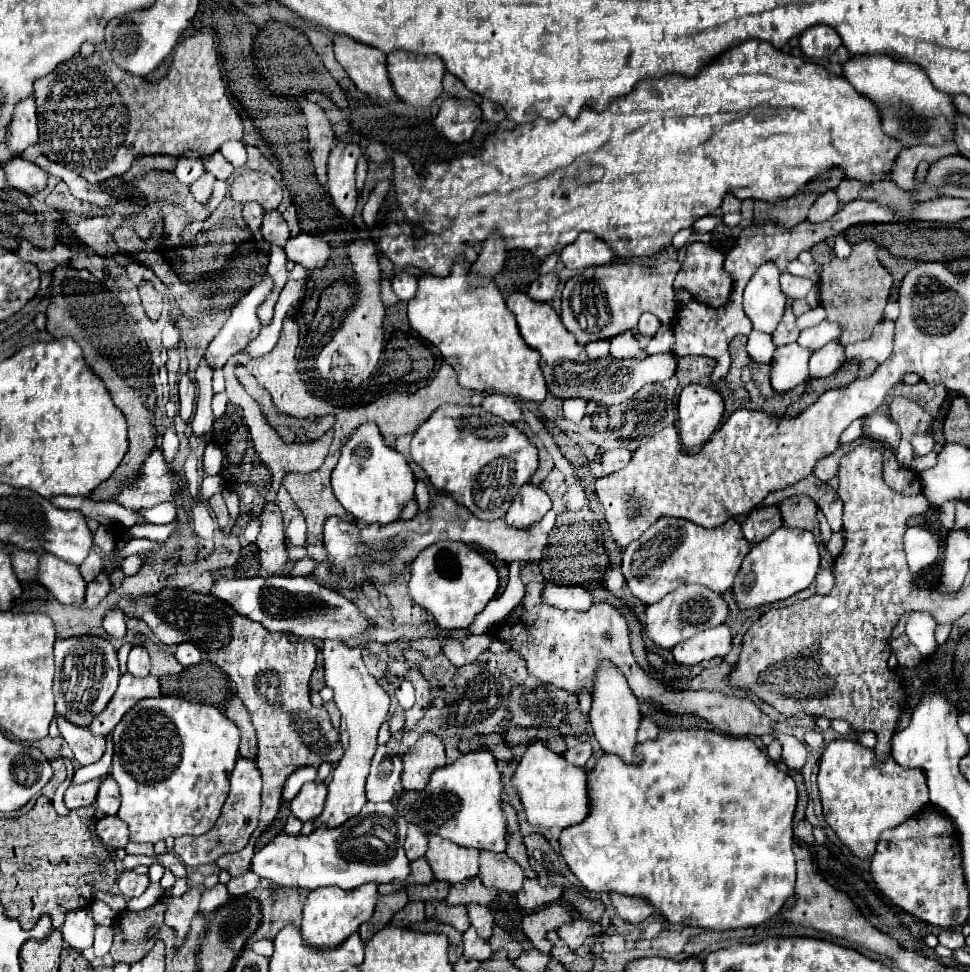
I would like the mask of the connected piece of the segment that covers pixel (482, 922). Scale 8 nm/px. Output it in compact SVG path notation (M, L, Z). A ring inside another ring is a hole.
M466 905L468 909L468 917L470 917L470 923L474 925L476 933L480 939L490 939L492 935L492 913L488 907L484 905Z

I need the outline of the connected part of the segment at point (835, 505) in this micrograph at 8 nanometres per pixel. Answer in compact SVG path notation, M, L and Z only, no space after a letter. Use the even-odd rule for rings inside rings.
M808 475L802 481L786 487L786 489L770 493L762 505L780 505L782 499L792 497L792 495L812 497L816 501L816 505L824 511L832 531L842 531L842 501L840 501L836 489L832 489L828 483L816 479L814 475Z

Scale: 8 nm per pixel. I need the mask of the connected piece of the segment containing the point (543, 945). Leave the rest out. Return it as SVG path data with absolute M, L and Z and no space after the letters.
M552 903L552 905L534 909L528 915L524 915L522 931L526 933L526 937L532 941L532 945L538 951L550 953L552 945L546 941L546 933L548 931L556 931L562 923L568 923L568 921L572 921L570 911Z

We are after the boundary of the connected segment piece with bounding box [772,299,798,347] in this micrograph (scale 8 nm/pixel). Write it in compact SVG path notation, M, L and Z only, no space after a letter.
M786 299L784 315L772 335L777 347L792 343L792 341L798 339L798 329L794 327L794 321L796 321L796 317L792 313L792 299Z

